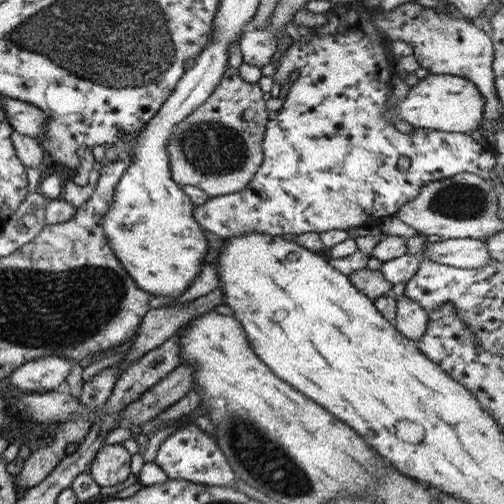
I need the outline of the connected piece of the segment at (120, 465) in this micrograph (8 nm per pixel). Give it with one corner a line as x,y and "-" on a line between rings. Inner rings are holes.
122,443
104,444
89,463
89,474
100,487
115,486
131,474
130,458

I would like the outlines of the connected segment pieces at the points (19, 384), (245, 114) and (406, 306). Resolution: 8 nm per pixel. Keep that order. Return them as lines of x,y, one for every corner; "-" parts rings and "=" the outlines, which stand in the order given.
59,355
43,356
21,364
9,375
11,385
29,392
55,390
72,368
72,359
=
227,66
213,94
171,127
165,152
173,182
196,186
208,197
230,195
243,190
261,164
261,141
265,123
270,118
259,83
245,82
238,75
237,68
=
395,296
396,315
394,327
405,336
405,338
417,341
425,327
427,327
427,316
425,310
421,309
413,300
402,296

